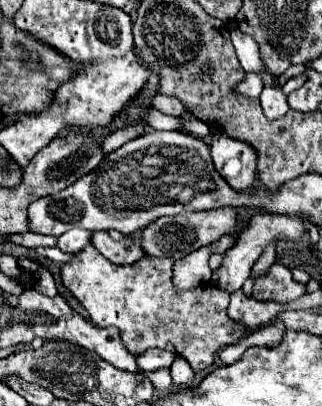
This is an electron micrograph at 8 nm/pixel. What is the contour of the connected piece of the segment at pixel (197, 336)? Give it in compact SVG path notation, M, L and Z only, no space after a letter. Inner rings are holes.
M87 245L87 249L79 251L79 255L73 255L73 259L63 267L61 271L63 285L77 297L77 301L89 311L91 321L97 327L109 327L115 325L121 333L121 343L131 355L141 355L147 349L165 349L173 351L189 361L193 371L205 371L213 365L215 353L221 347L233 345L241 341L247 335L247 327L229 319L227 307L229 307L229 293L225 289L217 289L211 281L199 285L197 289L181 291L173 285L173 261L171 259L153 259L143 257L133 265L121 267L111 261L107 261L101 253L95 253L95 247Z

